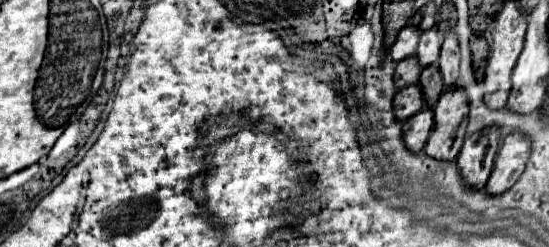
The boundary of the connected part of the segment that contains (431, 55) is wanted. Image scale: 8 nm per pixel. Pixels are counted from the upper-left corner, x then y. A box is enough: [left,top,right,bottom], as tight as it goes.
[416,27,442,67]

